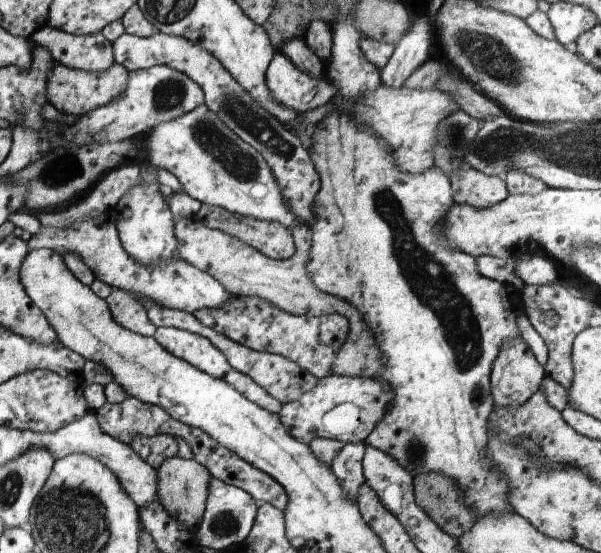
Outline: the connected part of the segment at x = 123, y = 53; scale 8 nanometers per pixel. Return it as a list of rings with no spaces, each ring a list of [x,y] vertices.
[[[156,32],[149,38],[139,38],[134,34],[123,33],[112,42],[115,61],[127,66],[128,71],[139,71],[154,66],[168,66],[173,70],[187,74],[203,88],[208,109],[214,110],[248,145],[257,149],[275,174],[284,193],[284,201],[296,213],[303,227],[312,225],[314,213],[312,203],[316,193],[322,188],[322,179],[311,162],[310,151],[303,145],[289,127],[285,127],[278,118],[274,117],[264,105],[252,97],[248,90],[232,77],[223,66],[223,62],[208,50],[202,49],[195,42],[188,41],[182,36],[173,36]]]

